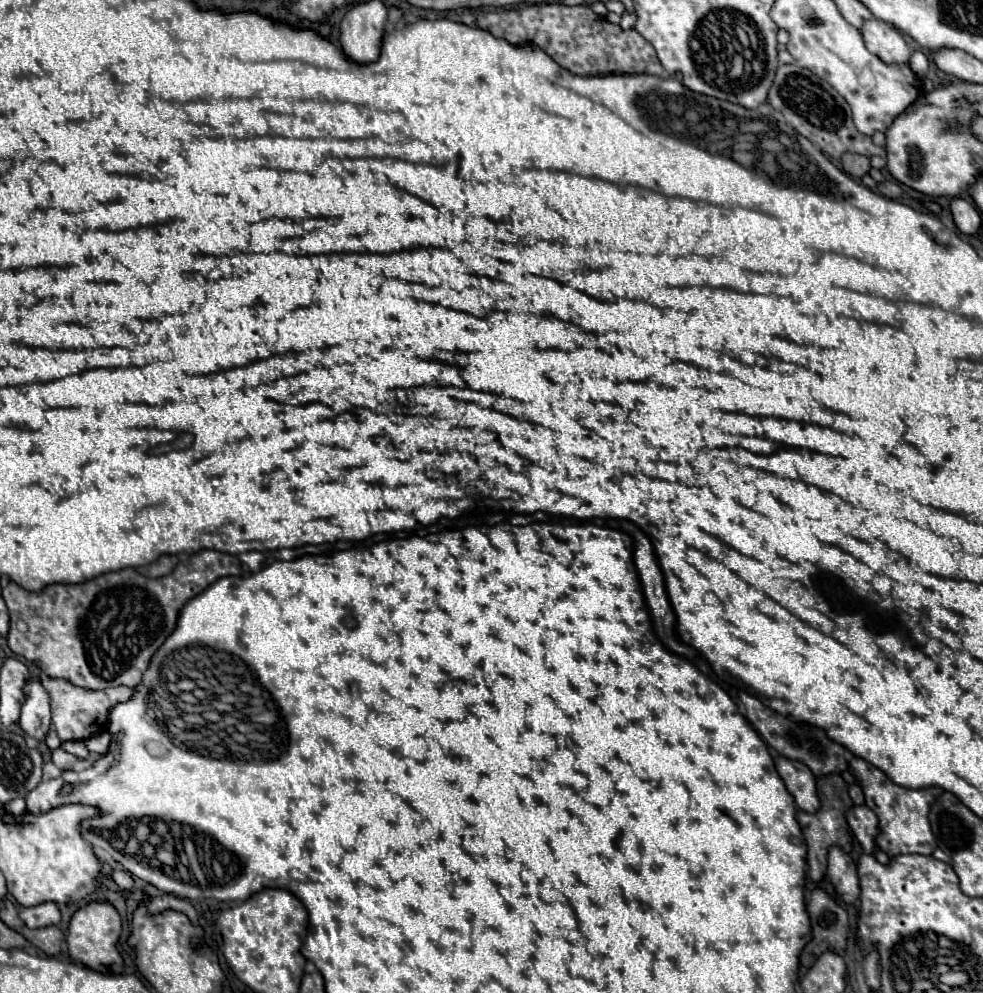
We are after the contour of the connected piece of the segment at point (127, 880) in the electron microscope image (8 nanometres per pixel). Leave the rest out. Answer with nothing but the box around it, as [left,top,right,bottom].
[110,869,134,889]

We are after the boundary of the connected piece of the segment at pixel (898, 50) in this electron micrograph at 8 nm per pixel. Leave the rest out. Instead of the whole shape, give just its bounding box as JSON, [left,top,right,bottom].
[862,19,912,63]

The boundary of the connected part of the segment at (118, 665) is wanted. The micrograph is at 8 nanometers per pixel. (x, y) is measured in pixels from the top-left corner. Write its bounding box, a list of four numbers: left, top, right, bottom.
[2,551,240,689]

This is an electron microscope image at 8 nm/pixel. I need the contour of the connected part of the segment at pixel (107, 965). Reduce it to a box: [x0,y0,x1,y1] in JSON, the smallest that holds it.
[66,901,122,973]

